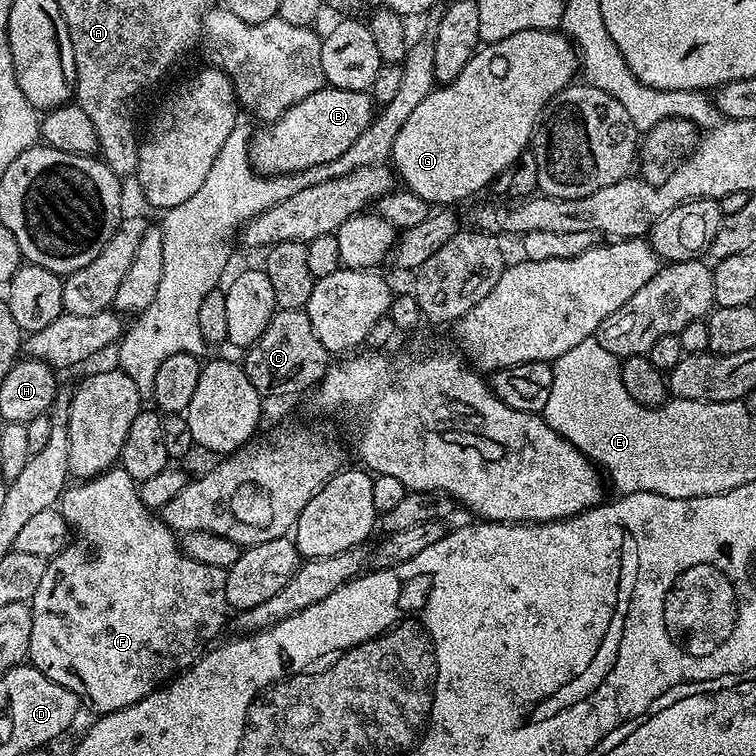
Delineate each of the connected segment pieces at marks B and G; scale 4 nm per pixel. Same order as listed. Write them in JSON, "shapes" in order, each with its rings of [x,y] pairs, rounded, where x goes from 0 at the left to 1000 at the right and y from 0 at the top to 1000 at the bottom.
{"shapes":[[[[438,114],[422,116],[415,124],[410,124],[410,130],[402,130],[399,135],[384,140],[374,153],[335,173],[328,188],[333,224],[345,233],[382,233],[390,228],[403,228],[406,222],[442,214],[442,209],[452,209],[452,204],[458,204],[458,198],[463,198],[468,188],[474,188],[479,172],[492,165],[493,152],[495,134],[487,122],[452,119]]],[[[741,40],[690,41],[685,45],[677,45],[675,50],[664,50],[664,56],[640,58],[624,73],[622,82],[616,82],[616,87],[611,93],[611,98],[606,98],[606,103],[601,103],[593,111],[573,115],[571,123],[563,130],[558,130],[558,136],[542,149],[542,156],[537,156],[532,172],[526,172],[526,183],[521,183],[516,208],[517,221],[532,239],[533,247],[538,253],[553,257],[553,262],[558,262],[569,272],[603,272],[607,265],[614,265],[618,259],[638,253],[644,243],[647,247],[664,225],[669,225],[696,200],[700,192],[705,189],[706,176],[721,152],[725,138],[743,118],[758,110],[761,101],[757,99],[763,99],[763,95],[765,65],[761,57]]]]}

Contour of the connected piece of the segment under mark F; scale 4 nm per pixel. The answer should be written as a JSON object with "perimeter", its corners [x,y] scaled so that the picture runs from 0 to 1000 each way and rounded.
{"perimeter":[[[149,616],[135,628],[122,631],[120,635],[91,639],[79,656],[77,676],[85,681],[91,700],[98,705],[98,713],[75,735],[63,741],[61,759],[56,759],[56,770],[50,770],[50,780],[40,796],[42,827],[36,877],[56,892],[61,892],[66,902],[77,902],[77,907],[87,907],[87,913],[104,921],[115,935],[118,931],[124,939],[123,943],[155,942],[167,934],[177,934],[177,929],[193,923],[218,902],[226,901],[234,892],[253,884],[271,858],[287,845],[284,841],[296,831],[296,819],[304,815],[299,796],[299,755],[288,749],[267,749],[267,743],[257,743],[246,734],[238,725],[234,705],[220,697],[210,681],[185,663],[183,636],[172,632],[172,627],[167,627],[167,622],[157,616]]]}

